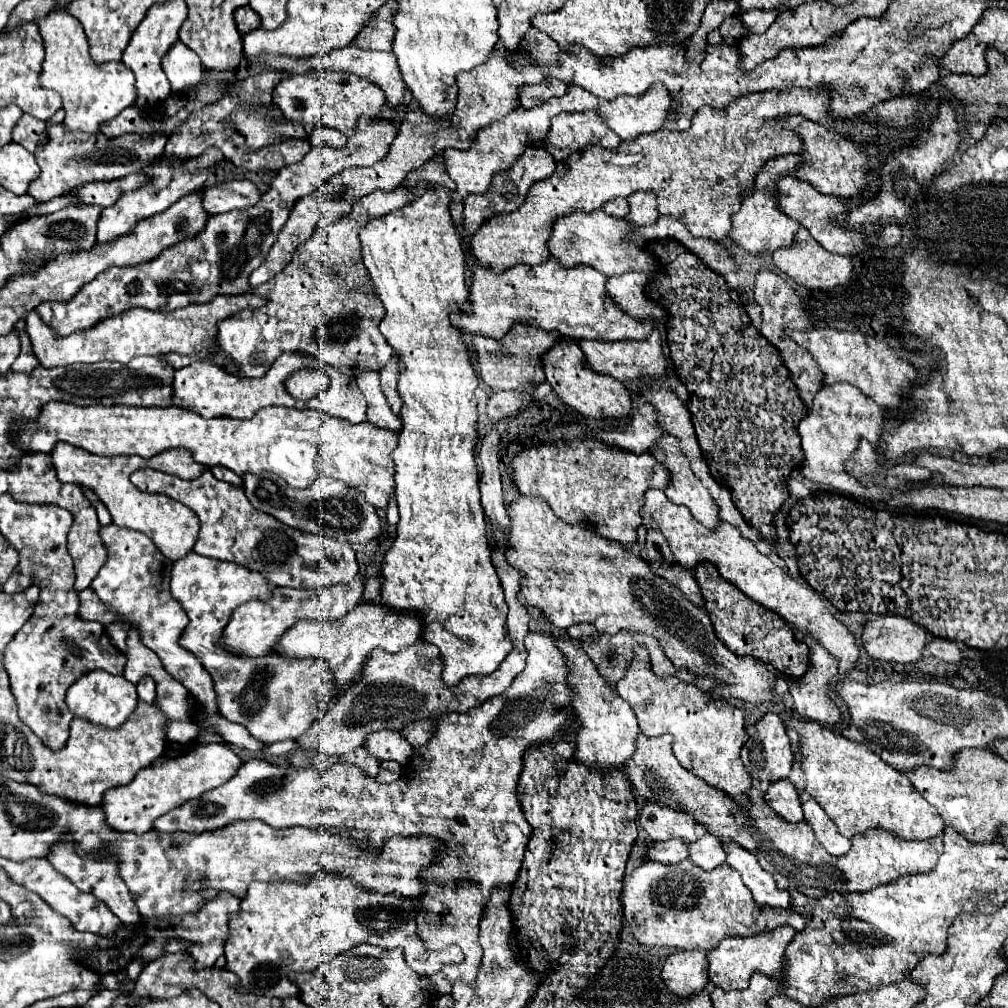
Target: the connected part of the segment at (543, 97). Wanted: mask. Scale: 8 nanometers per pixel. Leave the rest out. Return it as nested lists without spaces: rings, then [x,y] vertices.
[[[538,83],[534,87],[522,87],[520,91],[520,105],[526,109],[532,109],[536,105],[546,103],[552,97],[560,97],[566,93],[564,83]]]

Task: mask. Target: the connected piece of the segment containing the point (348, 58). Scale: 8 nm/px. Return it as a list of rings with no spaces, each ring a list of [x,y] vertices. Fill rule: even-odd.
[[[354,43],[328,53],[328,69],[342,69],[372,79],[386,95],[392,107],[398,107],[408,97],[408,87],[402,79],[398,63],[392,53],[386,51],[364,51]]]

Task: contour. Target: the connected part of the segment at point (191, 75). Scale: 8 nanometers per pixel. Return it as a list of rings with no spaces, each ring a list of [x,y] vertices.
[[[176,41],[168,55],[162,59],[162,69],[172,85],[172,91],[186,91],[186,87],[192,87],[202,77],[202,63],[190,47],[186,47],[182,41]]]

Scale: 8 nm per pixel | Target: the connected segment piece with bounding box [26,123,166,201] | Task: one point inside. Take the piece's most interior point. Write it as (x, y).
(70, 158)

